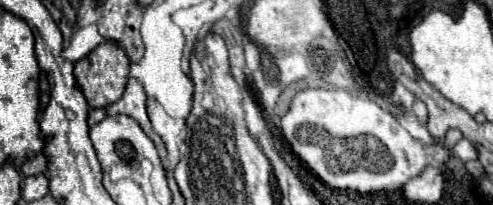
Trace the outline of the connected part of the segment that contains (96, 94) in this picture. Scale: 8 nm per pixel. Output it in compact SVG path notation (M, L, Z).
M107 40L103 44L99 44L89 56L85 56L83 60L79 60L75 64L77 86L83 90L83 94L85 94L91 108L103 108L103 106L109 106L115 100L119 100L119 96L123 94L123 88L127 86L129 64L131 62L129 62L127 54L113 40Z

